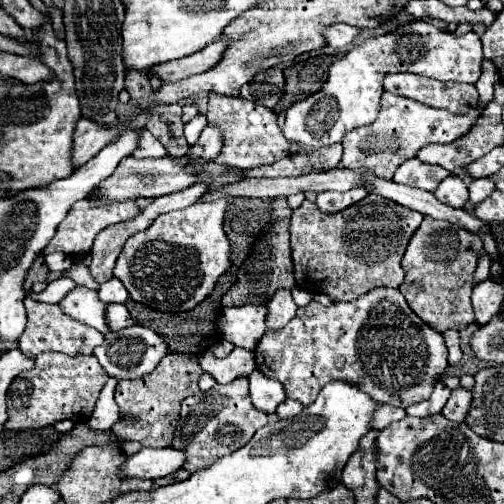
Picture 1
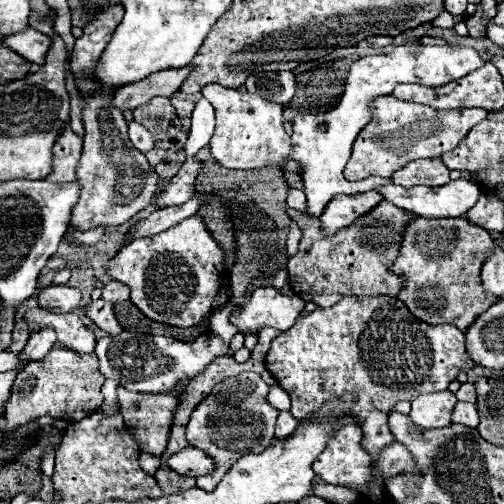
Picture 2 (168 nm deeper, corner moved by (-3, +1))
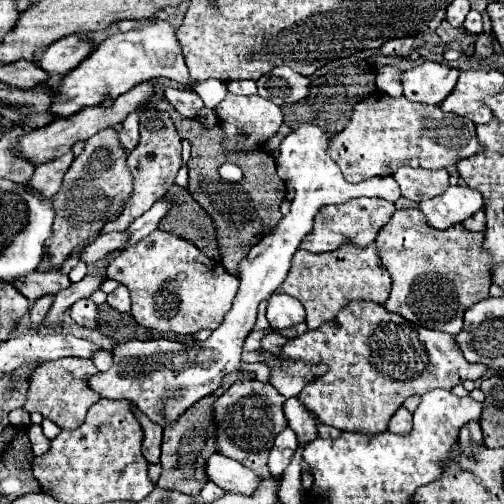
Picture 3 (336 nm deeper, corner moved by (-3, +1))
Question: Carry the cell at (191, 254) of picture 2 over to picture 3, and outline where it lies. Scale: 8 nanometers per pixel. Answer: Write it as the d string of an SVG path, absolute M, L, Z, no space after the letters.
M154 230L138 244L124 248L120 256L108 264L106 274L130 290L130 314L140 326L176 334L196 334L202 328L218 328L240 286L222 264L208 258L192 242L164 230Z

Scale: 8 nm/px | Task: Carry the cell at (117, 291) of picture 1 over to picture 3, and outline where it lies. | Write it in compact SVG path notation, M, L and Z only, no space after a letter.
M118 286L114 292L108 294L108 300L106 300L112 308L120 310L120 312L130 312L130 296L128 296L128 290L126 286Z

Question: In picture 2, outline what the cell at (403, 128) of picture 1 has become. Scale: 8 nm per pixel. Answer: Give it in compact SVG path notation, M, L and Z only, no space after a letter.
M380 96L370 104L372 120L360 130L352 156L344 168L346 180L364 180L368 176L392 178L392 174L404 164L418 158L440 158L444 152L454 150L466 134L486 118L480 108L460 110L436 110L416 102L396 100L394 96Z

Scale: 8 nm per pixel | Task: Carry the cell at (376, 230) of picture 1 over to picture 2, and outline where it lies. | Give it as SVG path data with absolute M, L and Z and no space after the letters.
M384 200L374 208L374 212L358 218L358 222L334 236L326 236L320 228L320 220L312 216L300 214L292 208L288 208L288 214L302 228L300 248L288 262L288 274L292 292L304 302L314 302L318 308L330 308L344 296L398 296L402 280L390 268L398 256L402 232L414 218L412 212L398 210L394 204Z

